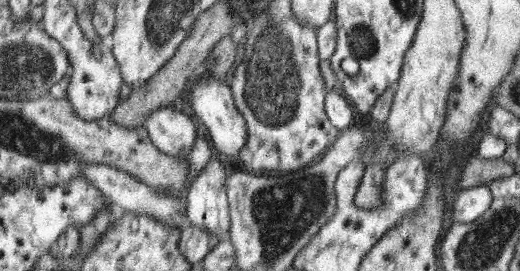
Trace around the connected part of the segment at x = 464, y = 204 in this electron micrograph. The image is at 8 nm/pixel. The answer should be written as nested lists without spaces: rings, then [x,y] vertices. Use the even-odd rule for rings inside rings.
[[[487,184],[457,192],[452,197],[451,222],[467,224],[477,220],[490,210],[490,204],[494,197],[491,195],[491,188]]]

